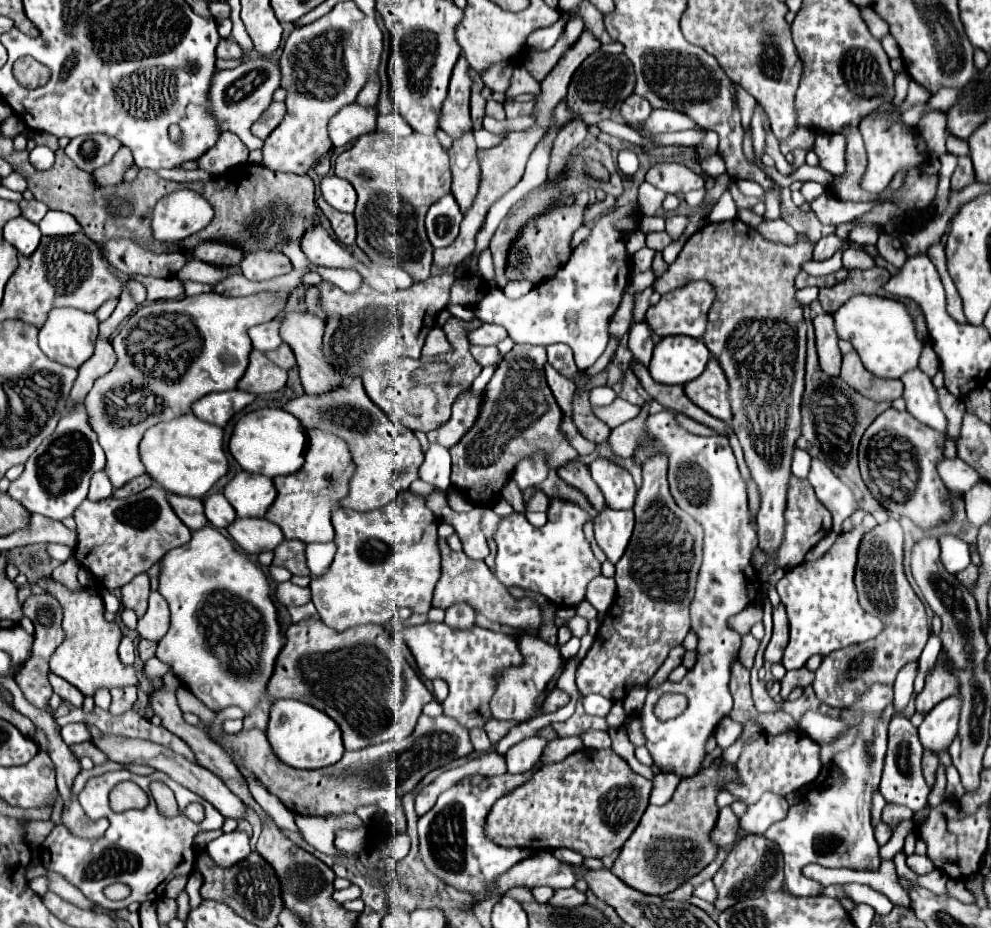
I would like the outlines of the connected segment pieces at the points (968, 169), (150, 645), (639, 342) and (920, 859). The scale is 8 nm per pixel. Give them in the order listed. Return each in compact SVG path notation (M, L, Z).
M958 157L958 167L952 175L952 193L962 191L966 185L974 183L974 169L972 169L972 161L970 157Z
M140 639L140 645L138 645L138 653L140 653L140 659L146 663L156 651L156 641L148 641L148 639Z
M636 323L630 327L630 339L628 339L628 347L632 351L632 361L638 365L650 365L652 359L652 349L654 343L650 339L650 331L644 323Z
M908 855L908 859L906 859L906 863L908 863L908 867L914 871L914 873L918 873L918 875L924 875L924 873L930 873L930 871L934 871L934 863L926 857L926 855Z

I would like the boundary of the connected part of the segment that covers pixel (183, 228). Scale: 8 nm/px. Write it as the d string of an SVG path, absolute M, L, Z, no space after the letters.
M190 189L174 191L162 197L152 213L154 239L176 243L202 231L214 217L210 201Z

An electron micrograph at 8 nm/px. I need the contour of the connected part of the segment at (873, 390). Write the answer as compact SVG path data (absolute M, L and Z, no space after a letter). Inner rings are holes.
M852 349L842 359L842 373L840 377L858 393L874 401L894 401L902 397L902 381L900 379L880 379L866 371L858 353Z

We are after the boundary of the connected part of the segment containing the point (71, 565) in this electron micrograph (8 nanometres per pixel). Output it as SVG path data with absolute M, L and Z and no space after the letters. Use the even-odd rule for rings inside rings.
M70 557L66 563L62 563L62 565L58 565L58 567L54 569L52 577L54 577L56 581L64 583L66 587L70 587L70 589L76 591L76 589L80 587L80 583L78 583L78 579L76 579L78 569L80 569L80 561L78 561L76 557Z

